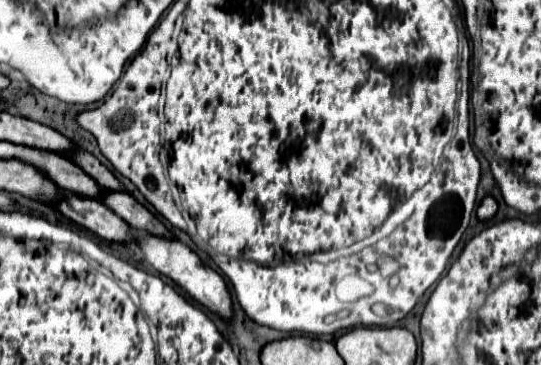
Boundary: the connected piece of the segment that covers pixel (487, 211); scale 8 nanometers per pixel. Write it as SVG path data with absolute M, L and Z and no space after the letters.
M487 195L487 197L481 201L479 209L477 209L477 217L479 217L481 221L485 221L485 219L493 217L495 211L497 211L497 201L495 201L491 195Z

